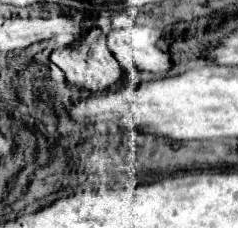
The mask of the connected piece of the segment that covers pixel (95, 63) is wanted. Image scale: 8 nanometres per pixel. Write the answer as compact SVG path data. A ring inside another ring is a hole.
M91 30L75 48L67 48L67 50L55 50L51 54L51 62L57 64L65 76L67 76L67 82L73 84L73 86L79 86L83 90L89 90L89 92L101 92L101 90L107 90L115 84L119 84L123 78L125 78L125 70L123 66L113 58L113 54L107 50L105 46L105 38L99 30Z

